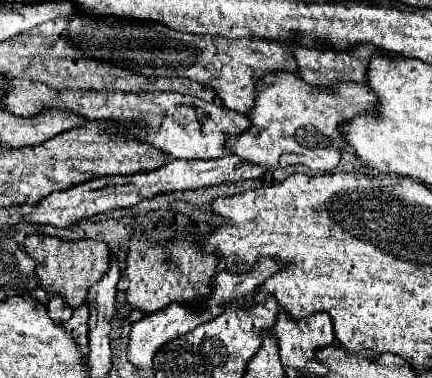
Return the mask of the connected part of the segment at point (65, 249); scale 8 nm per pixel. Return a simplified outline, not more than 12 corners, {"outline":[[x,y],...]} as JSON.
{"outline":[[28,235],[48,295],[72,309],[110,267],[102,241]]}

